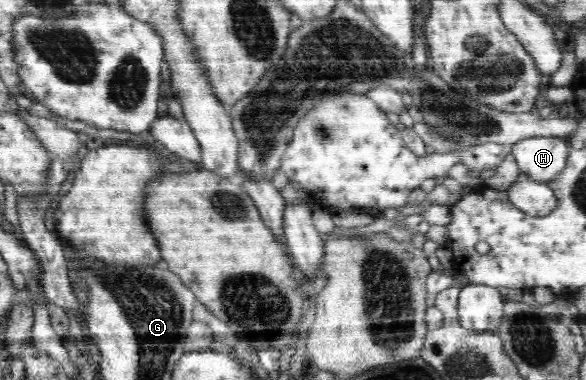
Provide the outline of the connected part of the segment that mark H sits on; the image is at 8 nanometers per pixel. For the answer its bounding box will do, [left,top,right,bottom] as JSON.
[511,137,570,181]

